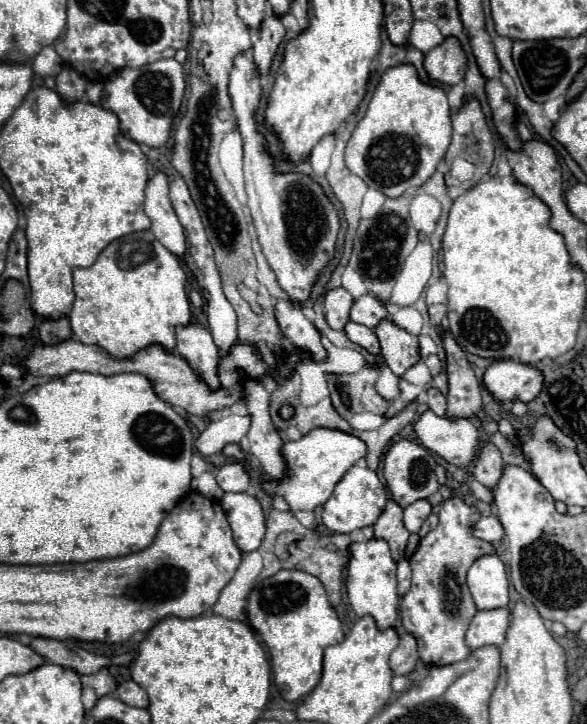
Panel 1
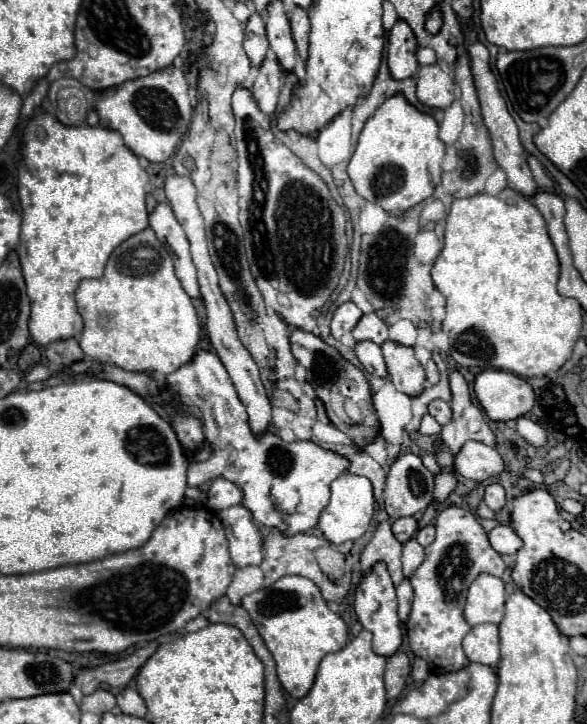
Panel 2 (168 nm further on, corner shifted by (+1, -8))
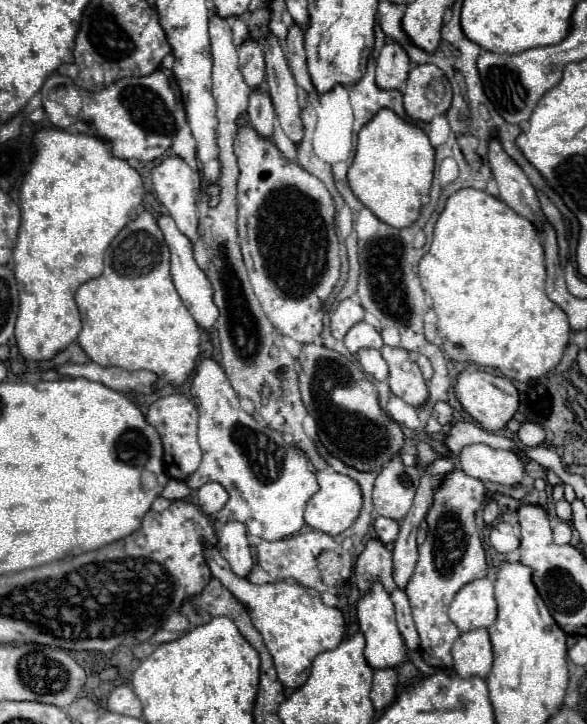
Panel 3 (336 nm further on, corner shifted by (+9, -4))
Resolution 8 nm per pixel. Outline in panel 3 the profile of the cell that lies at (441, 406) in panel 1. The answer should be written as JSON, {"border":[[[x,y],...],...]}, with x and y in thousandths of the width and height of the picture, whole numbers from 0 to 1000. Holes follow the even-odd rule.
{"border":[[[741,555],[734,575],[748,583],[748,586],[768,586],[772,583],[772,566],[761,555]]]}

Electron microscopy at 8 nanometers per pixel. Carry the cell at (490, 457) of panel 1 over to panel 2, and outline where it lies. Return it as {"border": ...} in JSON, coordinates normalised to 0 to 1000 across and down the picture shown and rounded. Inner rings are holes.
{"border":[[[836,669],[836,671],[830,671],[830,677],[826,677],[826,696],[830,696],[840,707],[850,707],[850,704],[864,696],[864,691],[860,691],[860,677],[857,677],[853,669]]]}

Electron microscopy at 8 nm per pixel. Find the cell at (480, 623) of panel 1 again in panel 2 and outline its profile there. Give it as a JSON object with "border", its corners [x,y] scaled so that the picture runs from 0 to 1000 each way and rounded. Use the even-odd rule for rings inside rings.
{"border":[[[816,862],[789,881],[789,898],[799,914],[843,923],[850,914],[850,867],[843,862]]]}

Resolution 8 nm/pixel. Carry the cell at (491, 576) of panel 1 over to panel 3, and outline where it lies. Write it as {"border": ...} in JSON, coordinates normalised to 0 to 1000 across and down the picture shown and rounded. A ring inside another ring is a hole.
{"border":[[[816,798],[789,809],[765,837],[765,854],[785,873],[799,873],[816,865],[836,865],[847,854],[840,804],[833,798]]]}

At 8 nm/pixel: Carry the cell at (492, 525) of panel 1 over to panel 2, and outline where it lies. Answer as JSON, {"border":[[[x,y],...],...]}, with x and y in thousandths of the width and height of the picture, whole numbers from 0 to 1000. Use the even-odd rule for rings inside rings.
{"border":[[[847,727],[836,732],[833,738],[833,749],[840,754],[843,762],[850,765],[877,765],[888,754],[891,754],[891,746],[877,738],[877,732],[871,727]]]}

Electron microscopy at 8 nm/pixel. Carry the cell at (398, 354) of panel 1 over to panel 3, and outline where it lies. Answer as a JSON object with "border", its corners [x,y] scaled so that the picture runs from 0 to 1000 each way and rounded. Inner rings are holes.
{"border":[[[649,481],[652,497],[663,506],[663,533],[673,547],[690,552],[697,561],[714,564],[727,552],[727,530],[717,519],[714,506],[700,497],[697,486],[687,481]]]}

